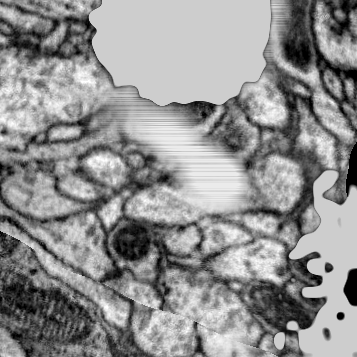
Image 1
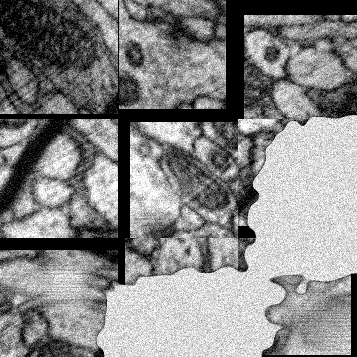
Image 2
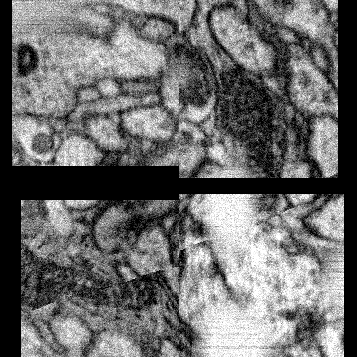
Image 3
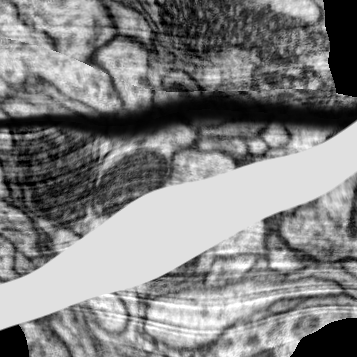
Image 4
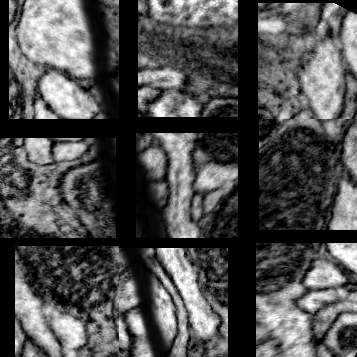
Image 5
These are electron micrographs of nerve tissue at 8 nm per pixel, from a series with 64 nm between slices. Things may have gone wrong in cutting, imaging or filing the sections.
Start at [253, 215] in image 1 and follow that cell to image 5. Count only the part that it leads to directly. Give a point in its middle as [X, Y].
[325, 275]

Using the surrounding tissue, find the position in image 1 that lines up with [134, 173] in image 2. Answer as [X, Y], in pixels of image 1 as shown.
[222, 307]

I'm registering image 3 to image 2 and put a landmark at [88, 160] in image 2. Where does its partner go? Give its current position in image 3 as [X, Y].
[316, 132]

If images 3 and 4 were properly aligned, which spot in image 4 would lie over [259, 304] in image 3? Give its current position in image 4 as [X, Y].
[0, 23]

